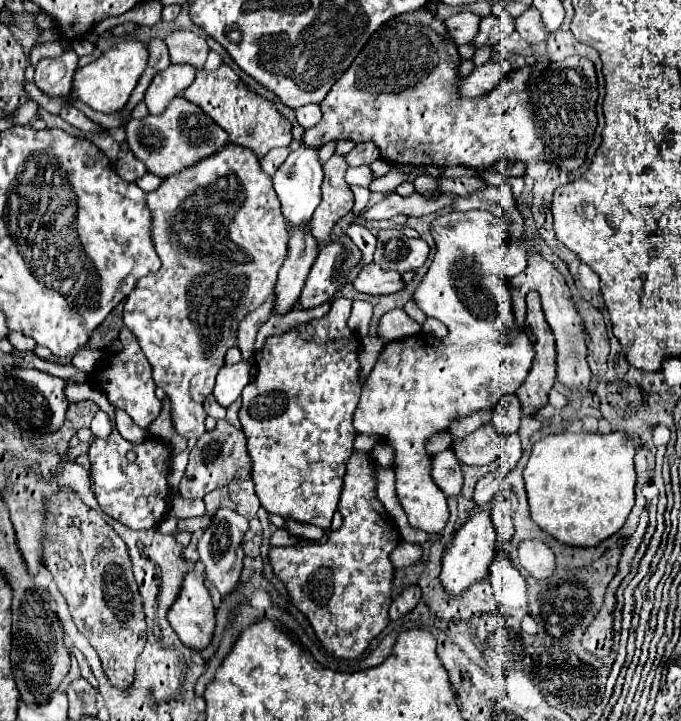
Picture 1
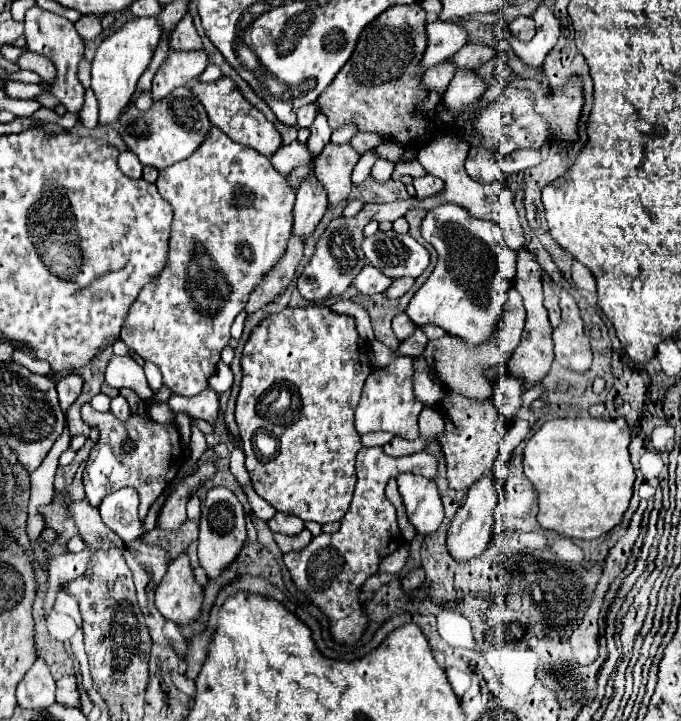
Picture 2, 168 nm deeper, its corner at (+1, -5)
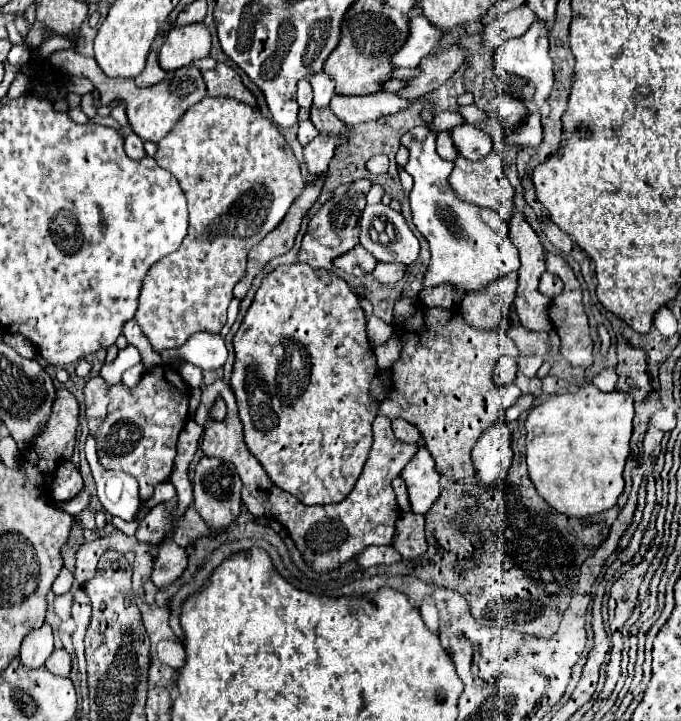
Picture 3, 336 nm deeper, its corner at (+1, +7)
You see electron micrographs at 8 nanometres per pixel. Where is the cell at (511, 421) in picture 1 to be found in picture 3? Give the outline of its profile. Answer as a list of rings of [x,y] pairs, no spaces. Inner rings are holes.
[[[501,358],[501,360],[497,362],[497,366],[495,366],[493,381],[499,388],[509,386],[509,384],[515,382],[517,370],[519,370],[519,364],[517,364],[515,358]]]

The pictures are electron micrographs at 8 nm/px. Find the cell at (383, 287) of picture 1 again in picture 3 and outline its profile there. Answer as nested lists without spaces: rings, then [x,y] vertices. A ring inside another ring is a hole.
[[[355,246],[351,252],[347,252],[347,256],[339,256],[339,260],[335,260],[335,266],[351,276],[365,276],[375,270],[377,260],[361,246]]]

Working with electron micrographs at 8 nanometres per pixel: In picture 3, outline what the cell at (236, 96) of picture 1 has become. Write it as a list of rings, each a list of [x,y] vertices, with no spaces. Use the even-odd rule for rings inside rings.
[[[217,64],[213,70],[205,70],[201,74],[207,84],[207,96],[213,96],[213,98],[227,96],[227,98],[233,98],[247,106],[257,108],[255,96],[243,86],[239,74],[233,68],[229,68],[227,64]]]

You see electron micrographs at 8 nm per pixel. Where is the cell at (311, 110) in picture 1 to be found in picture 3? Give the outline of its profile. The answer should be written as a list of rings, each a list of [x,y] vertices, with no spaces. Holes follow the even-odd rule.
[[[299,80],[299,84],[297,84],[297,102],[299,102],[299,106],[303,106],[303,108],[309,108],[311,106],[311,84],[309,84],[309,80]]]

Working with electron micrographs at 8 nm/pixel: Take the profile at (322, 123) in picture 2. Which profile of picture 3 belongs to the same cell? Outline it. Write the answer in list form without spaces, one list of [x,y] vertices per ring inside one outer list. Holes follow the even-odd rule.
[[[319,72],[319,74],[311,76],[309,82],[313,86],[313,106],[321,108],[321,110],[327,108],[329,100],[335,94],[335,82],[325,72]]]

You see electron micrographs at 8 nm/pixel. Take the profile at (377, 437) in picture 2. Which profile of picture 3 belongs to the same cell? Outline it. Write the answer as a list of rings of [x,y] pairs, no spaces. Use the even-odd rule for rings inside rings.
[[[419,308],[413,320],[399,328],[397,334],[403,338],[403,350],[401,358],[391,366],[393,392],[389,400],[379,404],[377,414],[387,416],[389,420],[403,418],[415,424],[421,430],[431,456],[435,458],[435,468],[439,474],[451,478],[453,482],[475,476],[475,468],[471,464],[473,446],[477,444],[481,434],[501,418],[501,412],[507,410],[509,404],[513,404],[517,398],[515,384],[507,388],[495,388],[495,366],[487,366],[487,350],[497,350],[497,346],[513,346],[515,342],[503,330],[483,332],[479,328],[471,328],[469,324],[463,324],[459,312],[443,308]]]

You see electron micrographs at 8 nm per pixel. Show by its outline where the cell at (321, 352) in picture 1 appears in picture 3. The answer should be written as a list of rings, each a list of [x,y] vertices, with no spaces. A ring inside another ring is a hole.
[[[287,264],[287,266],[279,266],[275,268],[271,274],[267,274],[263,278],[261,288],[255,294],[255,300],[251,302],[245,320],[241,322],[233,346],[235,346],[235,368],[233,368],[233,376],[231,376],[231,390],[237,398],[237,406],[239,406],[239,418],[243,422],[243,430],[245,430],[245,444],[247,450],[259,460],[259,464],[265,468],[267,476],[271,478],[271,482],[293,494],[297,500],[301,500],[307,506],[325,506],[325,504],[335,504],[341,502],[343,498],[347,498],[347,494],[353,490],[361,468],[367,460],[367,454],[371,450],[371,424],[377,416],[377,408],[379,402],[369,398],[369,382],[371,376],[377,374],[377,362],[375,362],[375,354],[373,348],[367,340],[367,332],[365,332],[365,314],[359,306],[359,298],[351,292],[351,288],[347,286],[345,280],[341,280],[339,276],[335,276],[333,272],[315,272],[311,268],[307,268],[307,264]]]

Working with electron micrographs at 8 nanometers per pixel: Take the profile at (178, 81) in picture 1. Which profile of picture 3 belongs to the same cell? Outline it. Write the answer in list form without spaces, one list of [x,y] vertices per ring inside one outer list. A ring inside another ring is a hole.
[[[203,24],[173,26],[159,50],[159,66],[165,72],[179,70],[199,58],[209,56],[209,50],[211,34]]]

